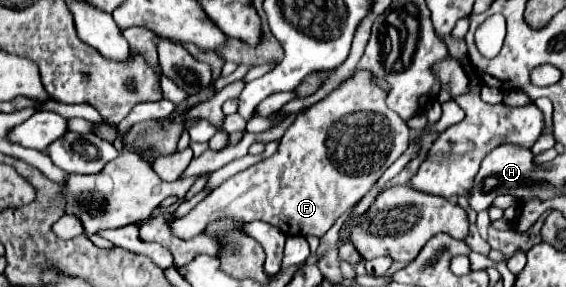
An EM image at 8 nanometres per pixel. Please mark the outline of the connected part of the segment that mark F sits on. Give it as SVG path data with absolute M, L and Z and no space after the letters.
M366 70L354 72L352 78L348 78L344 84L340 84L334 92L330 92L324 100L310 106L306 112L298 114L296 122L286 130L286 134L280 140L278 152L254 166L250 166L244 172L238 172L230 180L226 180L222 186L212 190L196 208L192 208L184 218L178 218L170 224L174 236L182 240L190 240L204 232L206 224L222 218L232 216L240 218L244 222L262 220L276 228L280 228L288 236L322 236L326 230L336 222L336 218L344 212L348 212L362 196L368 194L368 190L378 182L378 178L386 172L402 152L406 152L410 144L410 128L406 122L394 114L386 106L388 92L384 88L378 88L376 76Z

